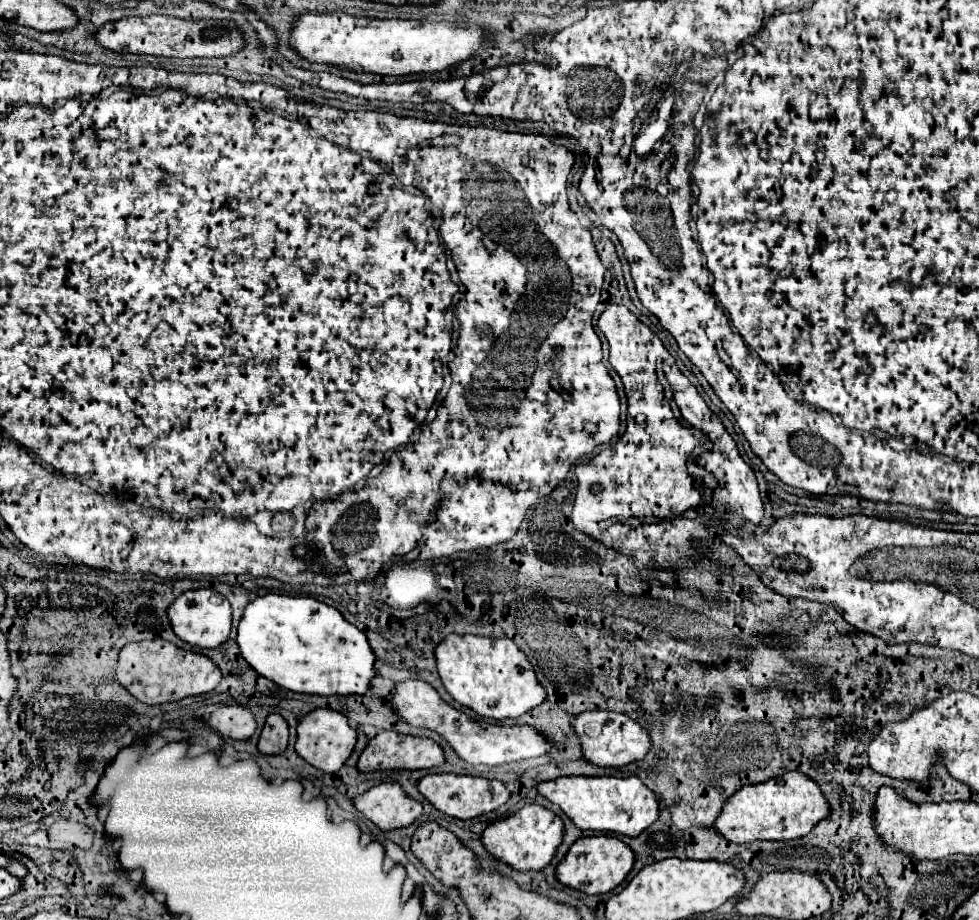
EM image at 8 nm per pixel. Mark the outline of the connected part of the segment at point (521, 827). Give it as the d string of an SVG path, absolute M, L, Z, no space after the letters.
M527 804L517 814L489 824L483 832L483 844L493 856L507 862L515 870L543 870L561 846L563 832L565 824L555 812L537 804Z

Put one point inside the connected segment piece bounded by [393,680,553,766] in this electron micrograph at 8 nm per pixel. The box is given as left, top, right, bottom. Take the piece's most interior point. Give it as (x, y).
(419, 704)

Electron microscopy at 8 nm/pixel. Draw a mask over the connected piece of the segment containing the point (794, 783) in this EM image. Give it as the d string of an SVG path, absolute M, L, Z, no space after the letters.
M791 770L765 784L743 786L727 800L721 816L717 816L713 828L721 832L729 842L745 844L757 840L793 840L809 834L815 824L829 816L829 804L819 784L803 772Z

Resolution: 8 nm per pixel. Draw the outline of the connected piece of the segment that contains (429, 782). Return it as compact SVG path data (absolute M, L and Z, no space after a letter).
M427 774L419 782L419 792L443 814L459 818L459 820L471 820L475 816L487 814L491 810L497 810L503 806L511 792L505 788L499 780L487 780L487 778L475 778L475 776L463 776L463 774Z

